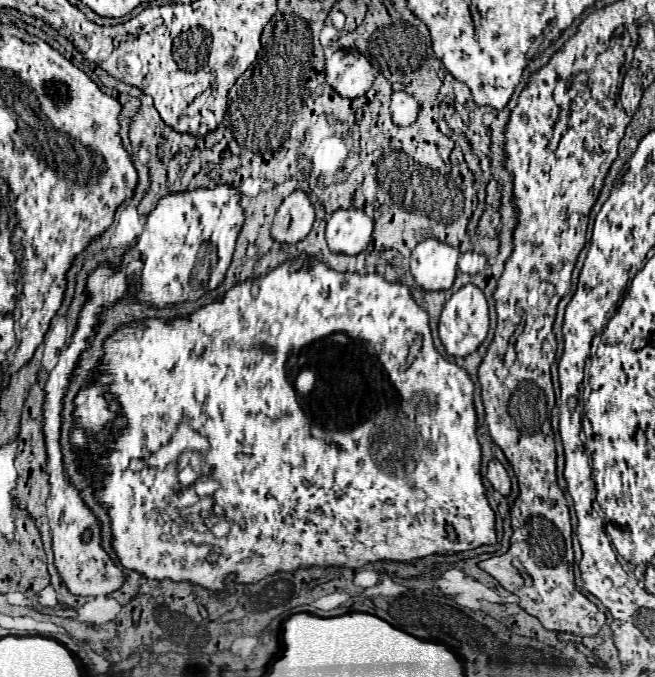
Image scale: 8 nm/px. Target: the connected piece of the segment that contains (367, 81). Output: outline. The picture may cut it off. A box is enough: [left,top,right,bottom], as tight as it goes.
[326,50,374,98]

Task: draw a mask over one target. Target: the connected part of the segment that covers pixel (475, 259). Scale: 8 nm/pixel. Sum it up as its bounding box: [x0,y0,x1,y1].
[458,252,486,272]

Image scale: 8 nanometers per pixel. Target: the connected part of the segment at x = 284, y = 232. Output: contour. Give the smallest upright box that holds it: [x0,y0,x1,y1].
[272,190,314,244]

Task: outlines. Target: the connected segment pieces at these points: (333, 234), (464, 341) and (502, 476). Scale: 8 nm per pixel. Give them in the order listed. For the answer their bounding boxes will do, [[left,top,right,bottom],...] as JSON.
[[326,210,374,254],[438,284,488,356],[486,460,510,496]]

